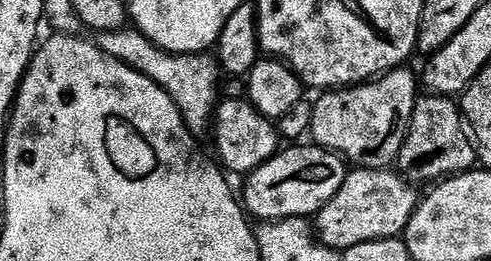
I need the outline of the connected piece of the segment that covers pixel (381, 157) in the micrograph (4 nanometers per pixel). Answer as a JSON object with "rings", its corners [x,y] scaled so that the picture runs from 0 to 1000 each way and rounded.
{"rings":[[[827,253],[790,272],[786,287],[735,318],[729,333],[684,341],[640,383],[631,529],[666,579],[697,594],[709,628],[778,655],[811,613],[837,506],[837,452],[845,398],[857,375],[857,318]]]}

